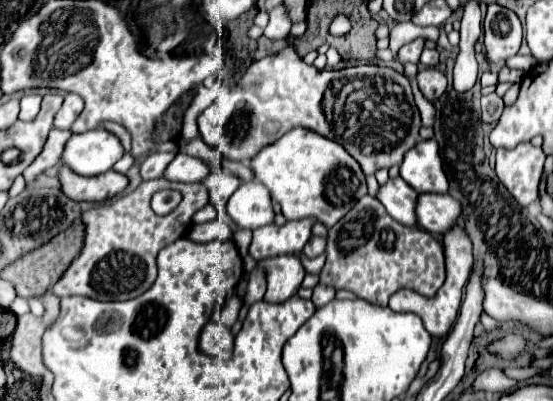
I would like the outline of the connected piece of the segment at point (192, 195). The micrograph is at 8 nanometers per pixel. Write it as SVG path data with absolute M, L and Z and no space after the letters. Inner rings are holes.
M165 177L143 181L137 189L124 193L83 213L83 223L87 227L83 251L79 259L71 263L69 271L53 285L51 291L55 295L81 295L97 301L127 301L143 295L157 279L157 253L179 237L185 237L193 225L193 215L209 203L209 193L203 183L179 183ZM161 189L177 189L183 195L177 209L163 217L151 209L151 197Z

